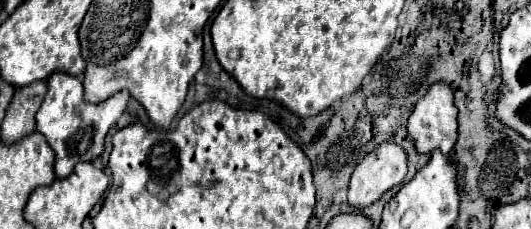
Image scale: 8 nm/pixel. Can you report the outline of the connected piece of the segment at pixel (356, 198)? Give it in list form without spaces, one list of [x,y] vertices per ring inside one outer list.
[[[387,142],[367,154],[353,170],[349,184],[349,204],[365,208],[377,202],[387,190],[399,186],[407,174],[407,154],[401,146]]]

